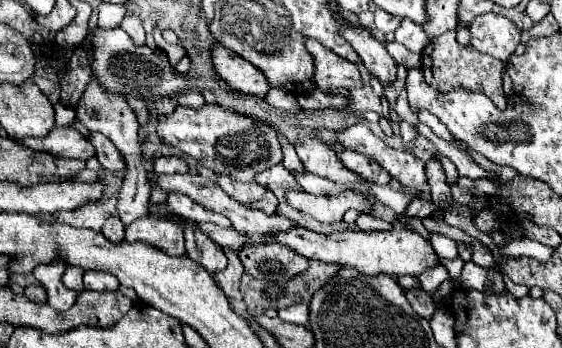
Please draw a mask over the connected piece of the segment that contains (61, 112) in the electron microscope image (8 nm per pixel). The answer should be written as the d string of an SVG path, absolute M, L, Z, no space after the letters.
M55 103L55 125L57 127L67 127L75 121L75 109L63 103Z

